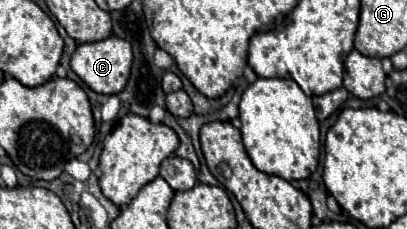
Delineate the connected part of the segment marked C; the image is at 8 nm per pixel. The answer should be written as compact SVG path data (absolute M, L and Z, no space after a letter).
M109 37L109 39L97 41L97 43L79 45L77 51L71 57L71 69L95 93L101 93L101 95L117 95L127 85L127 79L129 79L129 73L131 73L131 61L133 61L131 45L127 41L123 41L123 39L119 39L119 37Z

